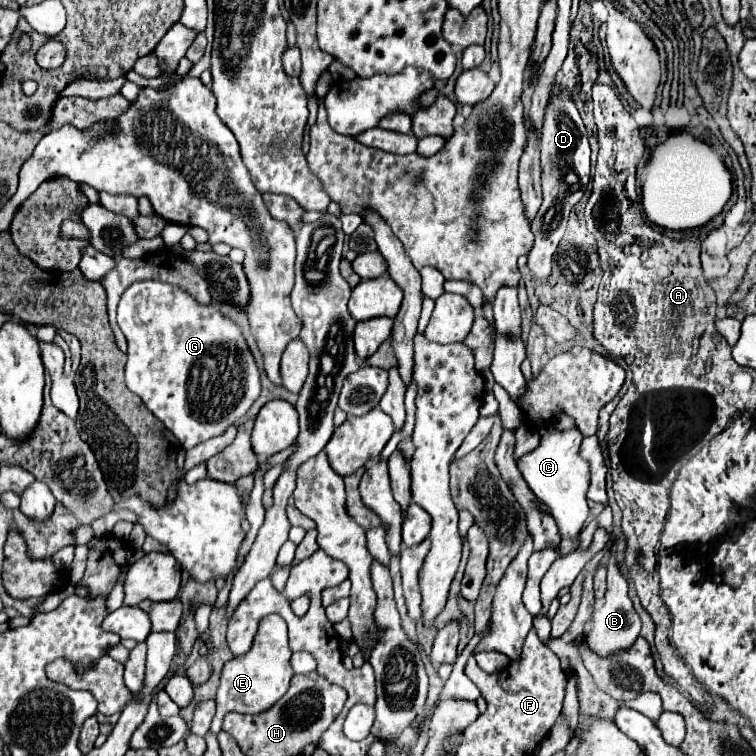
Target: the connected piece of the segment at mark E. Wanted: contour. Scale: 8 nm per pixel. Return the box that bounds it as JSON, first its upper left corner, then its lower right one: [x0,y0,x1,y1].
[209,615,293,735]

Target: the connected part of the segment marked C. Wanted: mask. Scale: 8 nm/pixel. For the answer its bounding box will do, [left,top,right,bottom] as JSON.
[517,431,589,555]

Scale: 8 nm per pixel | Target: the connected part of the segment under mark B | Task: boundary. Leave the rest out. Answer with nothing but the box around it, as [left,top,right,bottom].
[585,559,641,655]

